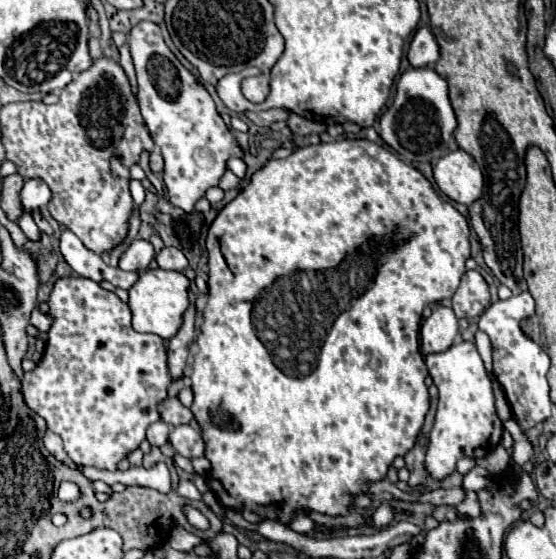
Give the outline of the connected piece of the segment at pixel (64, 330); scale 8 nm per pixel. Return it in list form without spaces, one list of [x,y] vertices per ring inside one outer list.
[[[87,277],[57,279],[49,295],[49,313],[53,325],[43,359],[21,381],[25,403],[47,421],[53,433],[61,435],[73,463],[103,465],[103,469],[115,471],[117,463],[145,439],[145,429],[161,419],[157,403],[167,397],[167,385],[171,383],[163,339],[159,335],[137,333],[131,327],[127,303]]]

